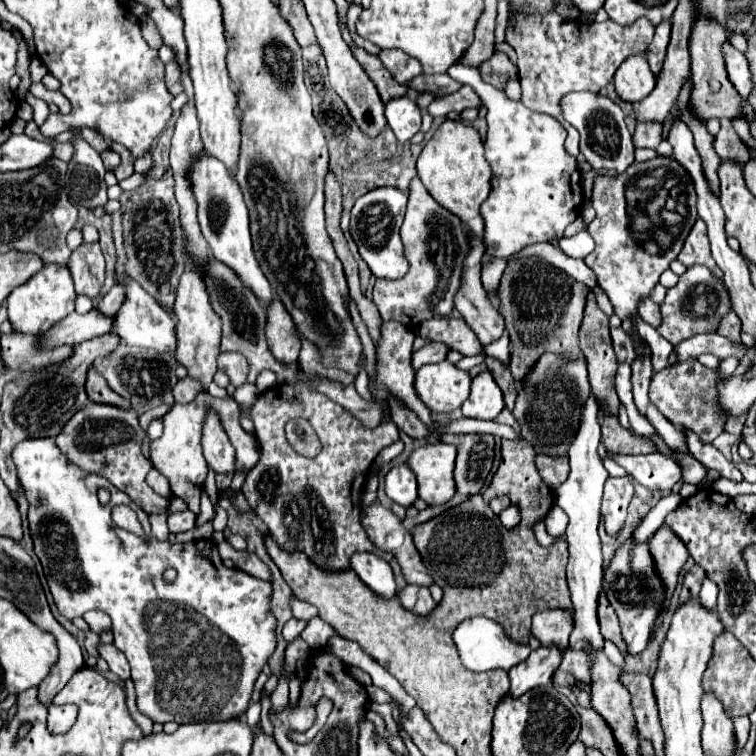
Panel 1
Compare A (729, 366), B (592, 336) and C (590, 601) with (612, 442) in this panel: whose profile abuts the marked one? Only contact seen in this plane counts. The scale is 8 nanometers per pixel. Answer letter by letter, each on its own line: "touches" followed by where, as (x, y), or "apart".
A: apart
B: touches (609, 415)
C: touches (600, 430)

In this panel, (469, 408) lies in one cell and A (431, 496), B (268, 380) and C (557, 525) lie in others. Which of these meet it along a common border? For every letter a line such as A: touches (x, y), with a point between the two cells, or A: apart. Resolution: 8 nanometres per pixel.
A: apart
B: apart
C: apart

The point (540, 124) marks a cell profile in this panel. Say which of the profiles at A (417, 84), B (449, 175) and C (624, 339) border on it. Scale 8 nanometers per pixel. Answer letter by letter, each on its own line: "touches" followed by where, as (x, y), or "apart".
A: touches (454, 78)
B: touches (489, 190)
C: apart

